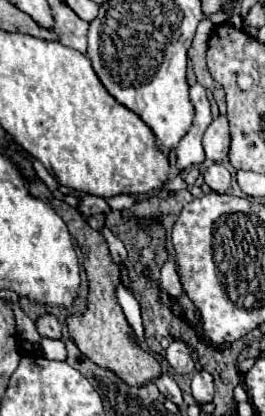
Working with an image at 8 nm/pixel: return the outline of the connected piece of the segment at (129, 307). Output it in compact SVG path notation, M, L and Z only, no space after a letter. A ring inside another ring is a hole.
M119 284L117 288L119 288L119 290L117 290L119 304L121 304L121 308L123 308L125 316L127 316L127 322L129 322L129 326L131 326L135 338L137 338L139 342L145 342L145 328L143 328L143 324L141 324L141 308L139 308L139 302L133 298L133 294L131 294L127 288L123 288L123 284Z

